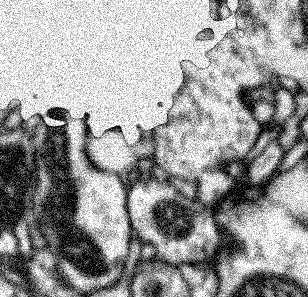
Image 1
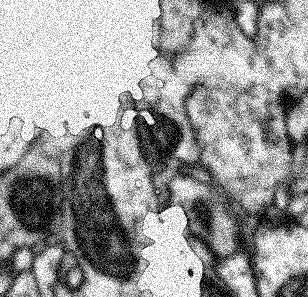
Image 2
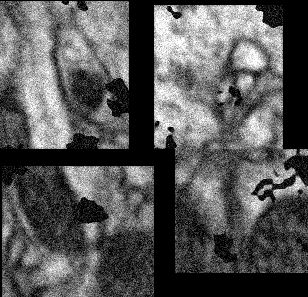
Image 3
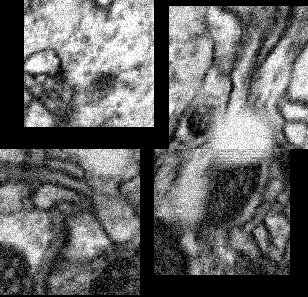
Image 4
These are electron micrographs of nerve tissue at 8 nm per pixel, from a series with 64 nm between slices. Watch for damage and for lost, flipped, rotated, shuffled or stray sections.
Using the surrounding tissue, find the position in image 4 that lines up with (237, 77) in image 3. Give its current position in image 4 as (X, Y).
(52, 78)

